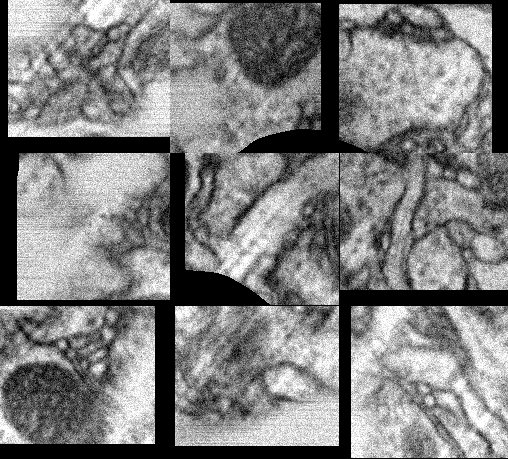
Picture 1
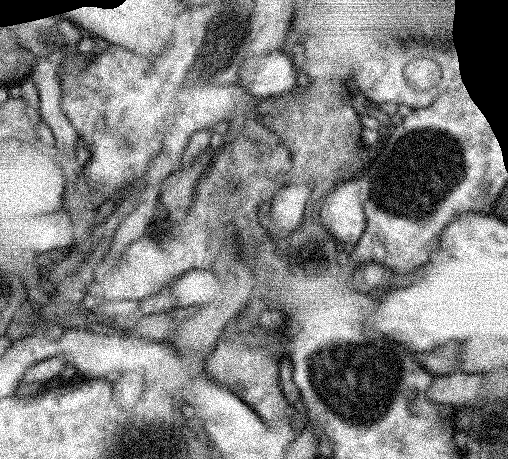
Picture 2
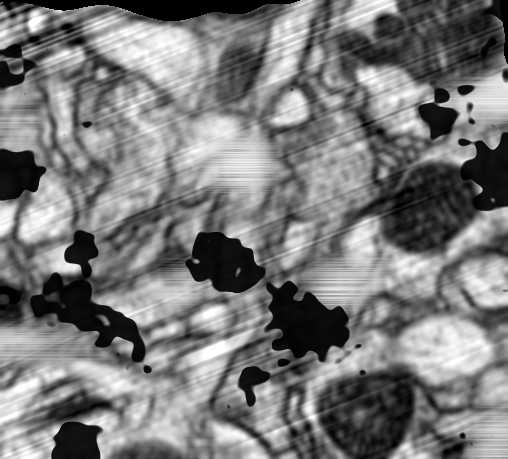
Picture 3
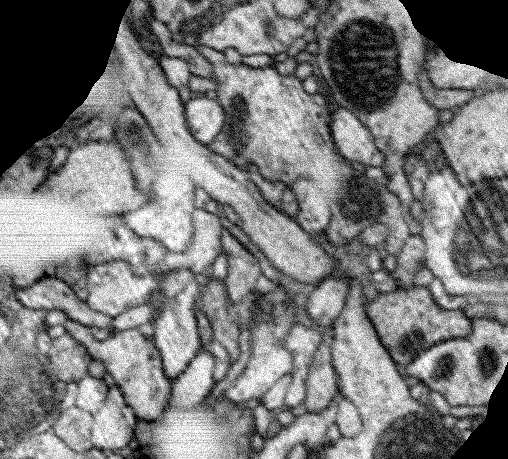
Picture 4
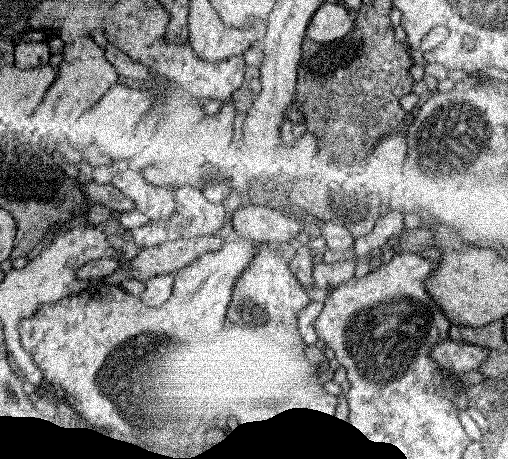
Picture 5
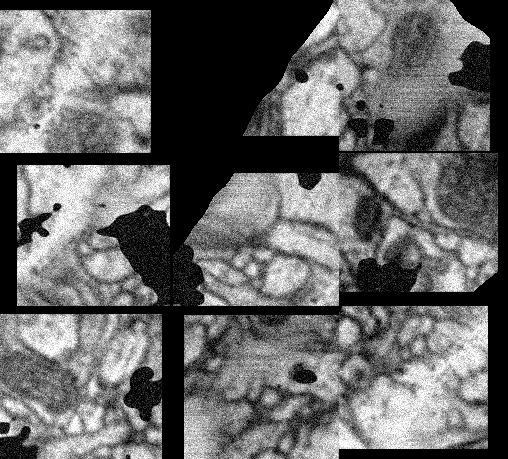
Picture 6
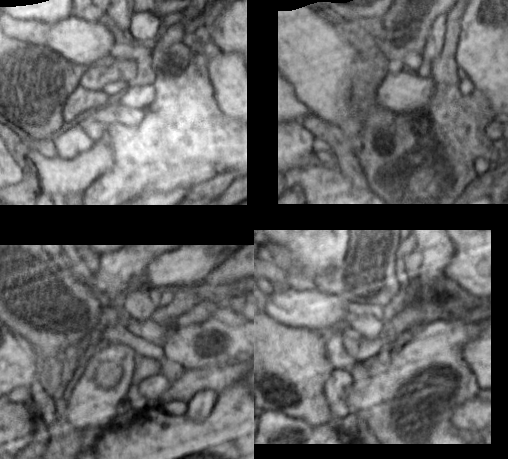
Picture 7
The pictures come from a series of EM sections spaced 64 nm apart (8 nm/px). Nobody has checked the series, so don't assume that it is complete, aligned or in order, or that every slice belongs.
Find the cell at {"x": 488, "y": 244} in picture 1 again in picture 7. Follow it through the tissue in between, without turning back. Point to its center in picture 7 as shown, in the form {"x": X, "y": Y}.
{"x": 73, "y": 141}

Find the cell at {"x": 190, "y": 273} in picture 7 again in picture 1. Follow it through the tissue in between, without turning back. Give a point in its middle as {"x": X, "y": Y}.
{"x": 102, "y": 12}

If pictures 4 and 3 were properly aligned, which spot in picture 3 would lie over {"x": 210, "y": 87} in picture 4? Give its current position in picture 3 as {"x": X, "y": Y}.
{"x": 321, "y": 96}

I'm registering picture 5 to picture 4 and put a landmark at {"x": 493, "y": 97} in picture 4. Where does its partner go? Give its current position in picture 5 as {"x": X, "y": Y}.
{"x": 507, "y": 268}

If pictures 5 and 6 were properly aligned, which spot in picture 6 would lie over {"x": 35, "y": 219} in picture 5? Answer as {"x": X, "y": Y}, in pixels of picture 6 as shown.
{"x": 304, "y": 326}

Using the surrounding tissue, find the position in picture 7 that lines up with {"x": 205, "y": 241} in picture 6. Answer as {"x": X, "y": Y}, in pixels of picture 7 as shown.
{"x": 421, "y": 8}

